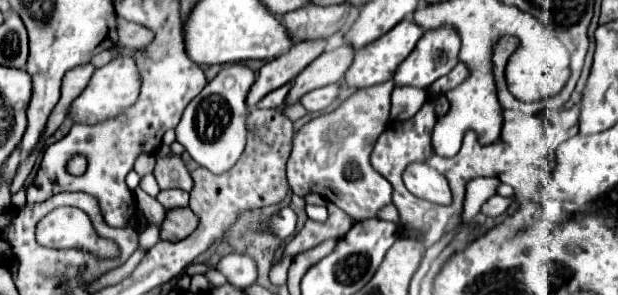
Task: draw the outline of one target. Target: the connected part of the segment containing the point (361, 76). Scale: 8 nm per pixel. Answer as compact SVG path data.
M409 18L401 20L391 32L387 32L387 36L383 36L383 40L377 40L375 44L371 44L355 54L353 64L349 66L349 70L345 74L345 82L353 88L367 88L367 86L375 86L379 82L391 80L395 74L395 68L413 52L413 48L421 40L421 36L423 36L423 28L419 28L419 24L415 24Z

